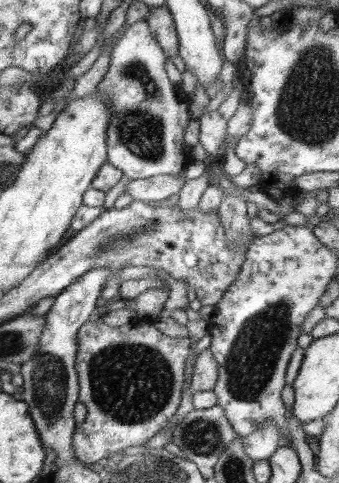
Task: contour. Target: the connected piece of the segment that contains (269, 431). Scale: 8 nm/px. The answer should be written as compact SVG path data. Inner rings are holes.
M260 423L254 433L243 438L242 445L253 461L270 459L270 455L280 447L280 431L274 423Z

